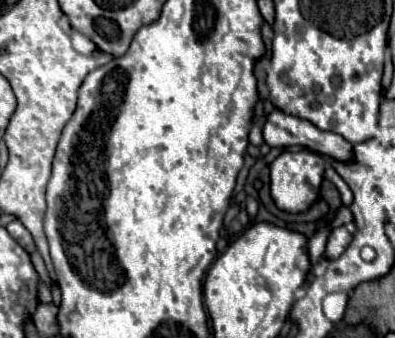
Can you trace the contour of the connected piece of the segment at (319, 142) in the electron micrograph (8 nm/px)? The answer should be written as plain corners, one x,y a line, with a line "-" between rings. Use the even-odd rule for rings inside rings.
273,111
263,127
263,137
269,147
309,147
321,155
335,157
335,161
351,161
351,143
333,131
323,131
309,121

